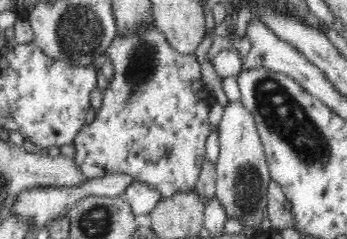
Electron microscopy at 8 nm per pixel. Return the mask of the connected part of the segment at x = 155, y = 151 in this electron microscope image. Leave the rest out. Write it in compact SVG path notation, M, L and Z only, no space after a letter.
M153 20L138 32L122 32L110 41L108 58L114 66L114 78L103 90L102 106L95 119L85 124L73 140L75 163L89 178L124 173L136 181L160 191L162 199L194 189L207 162L206 139L211 124L208 116L192 114L196 104L208 98L200 80L200 62L196 53L182 54L170 46Z

